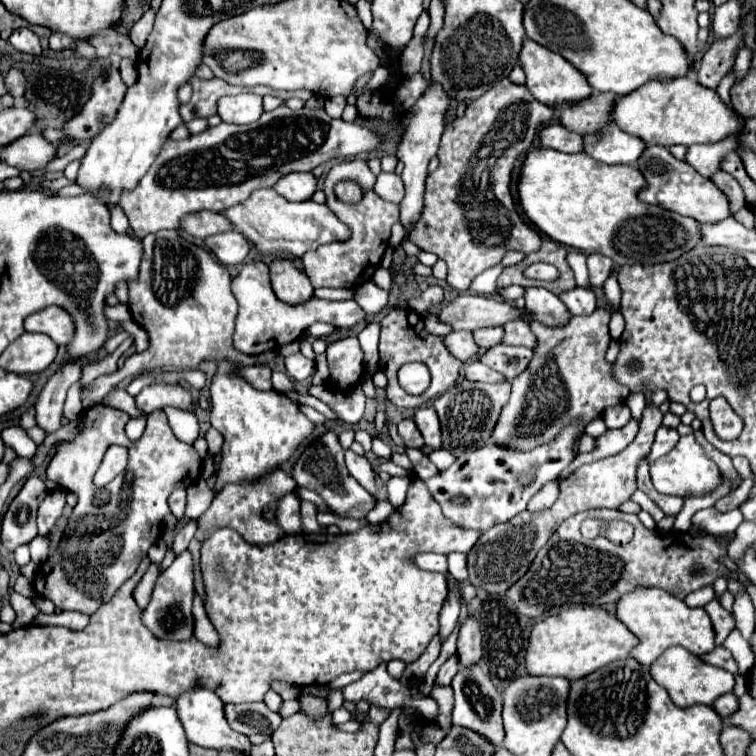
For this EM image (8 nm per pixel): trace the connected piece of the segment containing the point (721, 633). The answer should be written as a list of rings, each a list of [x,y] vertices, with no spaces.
[[[712,599],[704,607],[704,611],[710,615],[710,621],[712,621],[712,627],[716,633],[716,645],[720,645],[726,639],[726,635],[734,629],[734,617],[726,609],[722,609],[722,605],[716,599]]]

